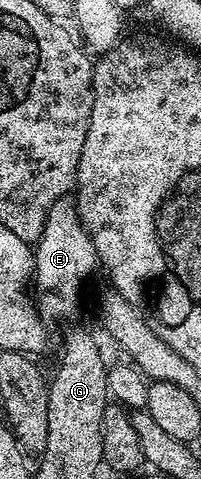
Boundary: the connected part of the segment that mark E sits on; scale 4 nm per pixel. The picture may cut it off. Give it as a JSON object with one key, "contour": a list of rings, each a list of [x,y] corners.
{"contour":[[[74,197],[59,198],[45,216],[39,241],[34,243],[35,273],[33,286],[43,295],[38,295],[39,313],[44,319],[71,318],[79,306],[79,289],[91,269],[96,269],[97,259],[91,237],[87,235],[83,221],[79,218],[79,207]]]}

